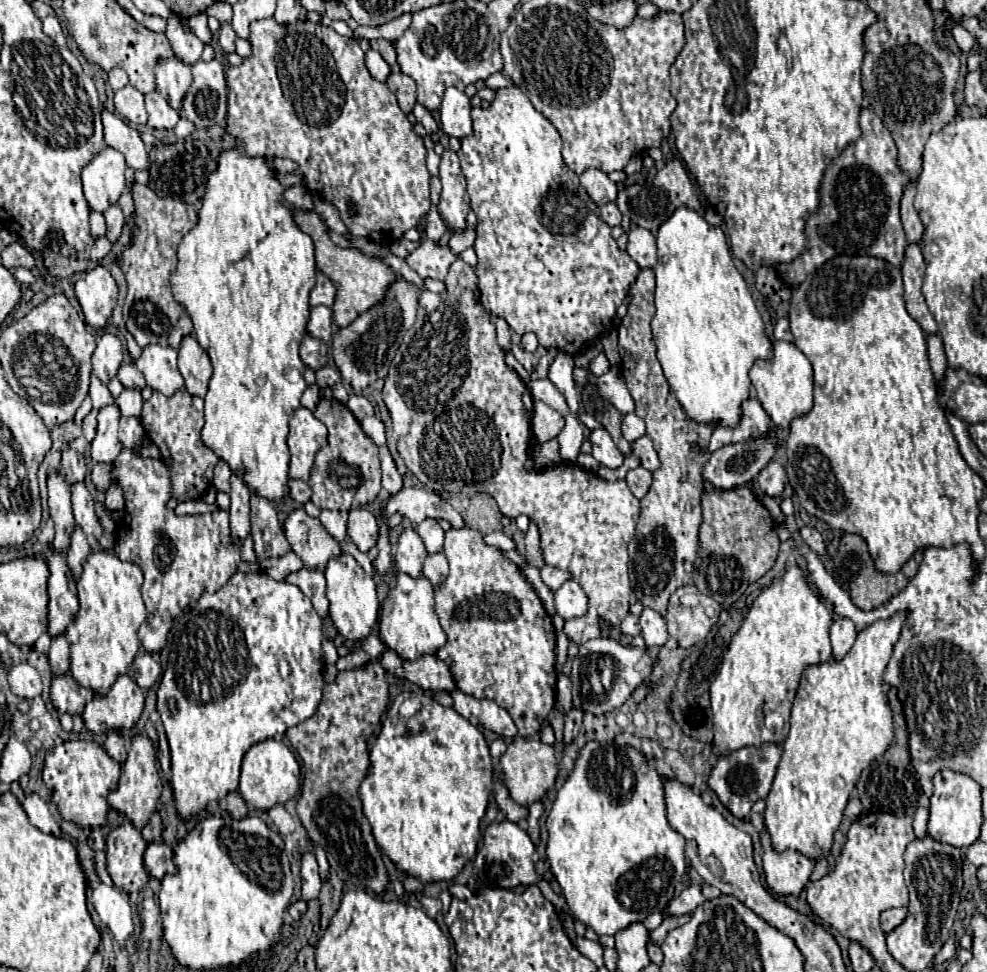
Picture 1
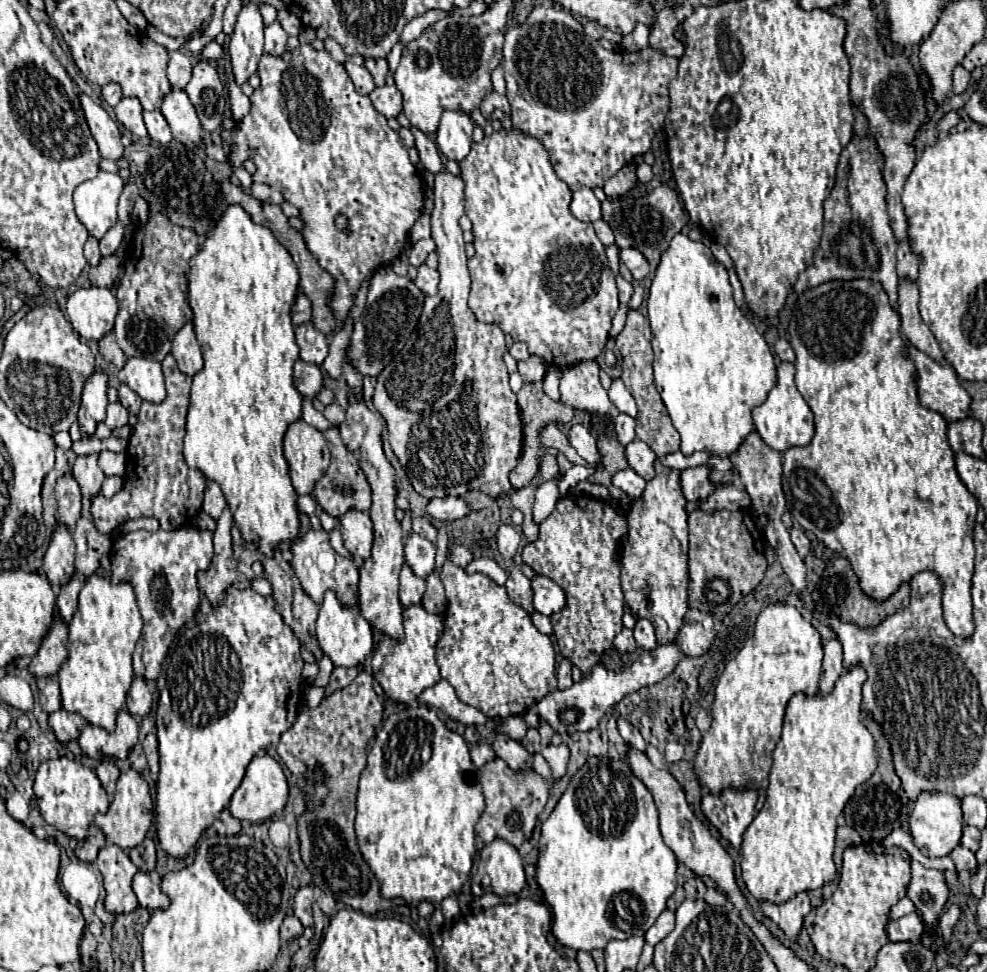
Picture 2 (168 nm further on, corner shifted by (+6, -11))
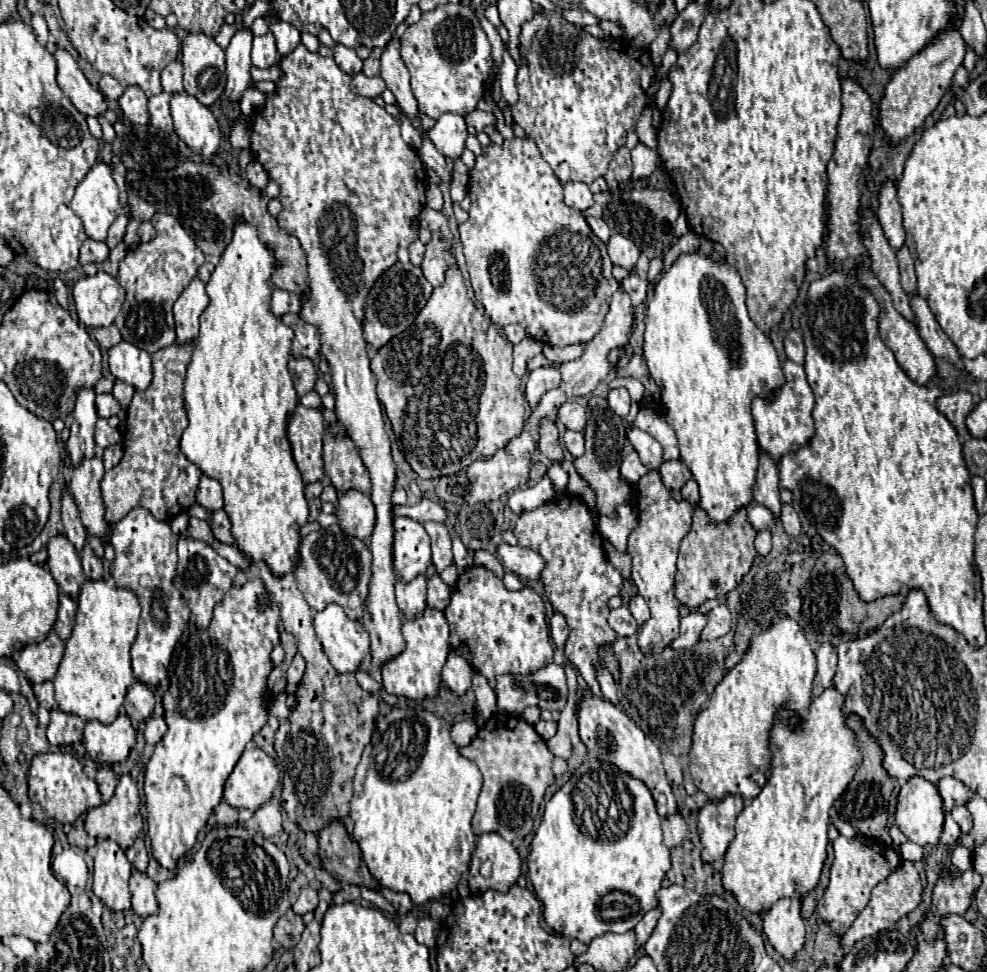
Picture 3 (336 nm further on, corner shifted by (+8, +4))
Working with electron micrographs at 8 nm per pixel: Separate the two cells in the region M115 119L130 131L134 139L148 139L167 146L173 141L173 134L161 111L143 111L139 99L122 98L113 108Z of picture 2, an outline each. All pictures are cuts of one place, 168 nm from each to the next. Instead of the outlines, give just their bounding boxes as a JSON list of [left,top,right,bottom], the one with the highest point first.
[[113,98,149,141],[143,111,173,146]]

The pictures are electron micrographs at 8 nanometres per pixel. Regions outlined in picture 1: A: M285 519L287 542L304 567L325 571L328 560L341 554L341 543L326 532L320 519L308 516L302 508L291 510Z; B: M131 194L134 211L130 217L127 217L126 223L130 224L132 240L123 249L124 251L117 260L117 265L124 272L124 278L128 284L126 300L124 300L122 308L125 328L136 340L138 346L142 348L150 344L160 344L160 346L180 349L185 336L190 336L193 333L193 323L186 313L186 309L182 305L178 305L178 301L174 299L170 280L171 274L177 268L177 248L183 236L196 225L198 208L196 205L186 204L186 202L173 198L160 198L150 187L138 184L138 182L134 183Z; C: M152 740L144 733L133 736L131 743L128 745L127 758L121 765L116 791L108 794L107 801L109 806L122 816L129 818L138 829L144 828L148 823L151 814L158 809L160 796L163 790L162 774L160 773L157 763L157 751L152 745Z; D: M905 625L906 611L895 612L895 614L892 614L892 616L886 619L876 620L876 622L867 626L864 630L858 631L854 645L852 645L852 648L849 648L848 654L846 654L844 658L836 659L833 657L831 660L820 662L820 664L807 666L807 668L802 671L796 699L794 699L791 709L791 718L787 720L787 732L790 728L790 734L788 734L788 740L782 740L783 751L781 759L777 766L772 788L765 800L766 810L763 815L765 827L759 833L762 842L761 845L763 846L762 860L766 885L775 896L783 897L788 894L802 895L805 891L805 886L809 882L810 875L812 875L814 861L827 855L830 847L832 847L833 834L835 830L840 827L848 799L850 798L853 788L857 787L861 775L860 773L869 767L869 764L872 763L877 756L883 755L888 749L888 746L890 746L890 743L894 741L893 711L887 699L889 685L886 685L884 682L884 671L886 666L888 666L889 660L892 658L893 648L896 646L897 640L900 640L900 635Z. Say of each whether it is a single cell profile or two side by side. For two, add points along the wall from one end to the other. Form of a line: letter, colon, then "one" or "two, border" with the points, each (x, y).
A: one
B: one
C: one
D: two, border (765, 827), (768, 830), (771, 844), (779, 852), (794, 851), (804, 853), (813, 861)

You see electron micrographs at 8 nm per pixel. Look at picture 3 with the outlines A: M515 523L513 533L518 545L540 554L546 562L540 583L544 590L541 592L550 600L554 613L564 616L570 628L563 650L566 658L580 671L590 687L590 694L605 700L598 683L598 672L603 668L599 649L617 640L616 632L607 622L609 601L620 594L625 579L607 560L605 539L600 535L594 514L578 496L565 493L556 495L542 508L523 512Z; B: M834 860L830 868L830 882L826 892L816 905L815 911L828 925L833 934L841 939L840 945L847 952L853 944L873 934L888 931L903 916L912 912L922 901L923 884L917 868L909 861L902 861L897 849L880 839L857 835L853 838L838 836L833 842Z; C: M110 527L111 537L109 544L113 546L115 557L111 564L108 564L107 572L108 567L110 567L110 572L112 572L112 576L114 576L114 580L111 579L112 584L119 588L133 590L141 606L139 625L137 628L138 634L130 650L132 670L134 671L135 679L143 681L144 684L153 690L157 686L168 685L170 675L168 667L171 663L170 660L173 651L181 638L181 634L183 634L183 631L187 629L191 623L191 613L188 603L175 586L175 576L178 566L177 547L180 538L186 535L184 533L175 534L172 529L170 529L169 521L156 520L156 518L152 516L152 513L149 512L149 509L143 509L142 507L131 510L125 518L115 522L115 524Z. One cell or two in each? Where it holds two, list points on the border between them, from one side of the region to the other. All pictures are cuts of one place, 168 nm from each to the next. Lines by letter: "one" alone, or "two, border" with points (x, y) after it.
A: one
B: two, border (903, 861), (891, 874), (870, 891), (867, 904), (843, 934), (842, 939)
C: one

